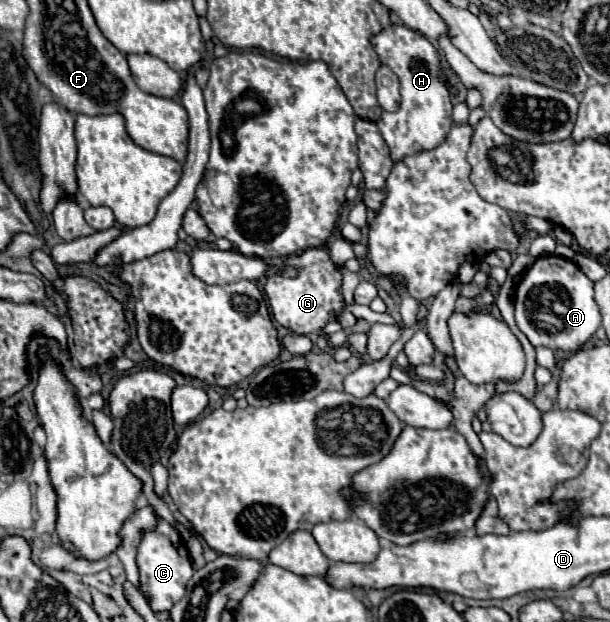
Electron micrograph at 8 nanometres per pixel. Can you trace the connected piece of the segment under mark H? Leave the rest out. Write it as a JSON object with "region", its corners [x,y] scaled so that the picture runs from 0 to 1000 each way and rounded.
{"region":[[[639,39],[626,51],[607,61],[623,103],[646,113],[656,129],[656,177],[646,183],[630,183],[616,199],[639,238],[643,260],[659,257],[659,251],[675,251],[679,244],[718,238],[731,222],[741,196],[741,158],[734,135],[725,122],[721,84],[718,77],[698,64],[689,51],[672,48],[659,39]]]}

